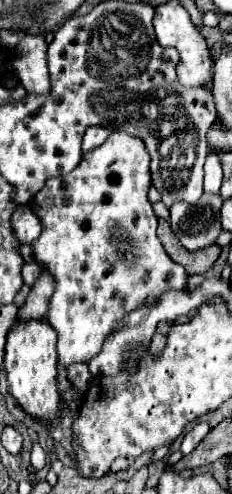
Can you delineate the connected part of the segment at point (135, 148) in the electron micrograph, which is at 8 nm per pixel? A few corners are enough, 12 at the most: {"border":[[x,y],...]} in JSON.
{"border":[[112,132],[30,202],[58,362],[186,270],[144,142]]}

